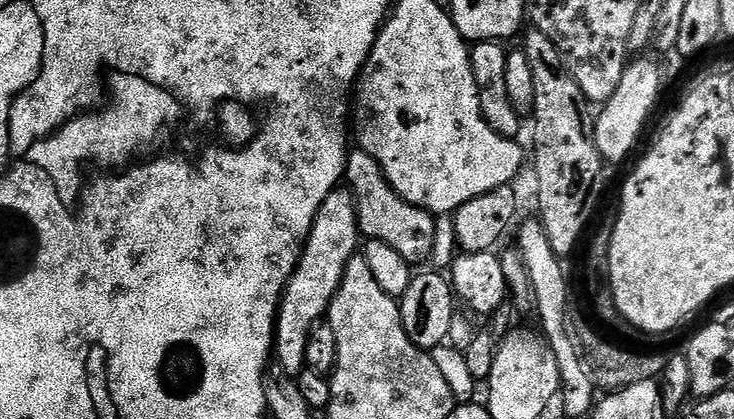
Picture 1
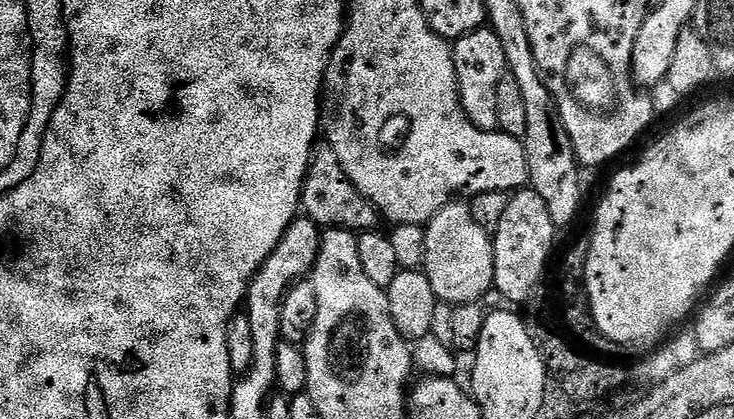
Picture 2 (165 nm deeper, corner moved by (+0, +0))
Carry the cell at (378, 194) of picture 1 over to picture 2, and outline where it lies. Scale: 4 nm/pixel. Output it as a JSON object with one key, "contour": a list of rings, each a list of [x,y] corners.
{"contour":[[[327,142],[317,143],[312,149],[312,161],[304,179],[304,189],[300,195],[300,207],[303,215],[311,218],[321,229],[345,228],[347,232],[370,232],[377,227],[378,213],[376,207],[367,200],[350,182],[346,170],[338,162],[338,154]]]}

